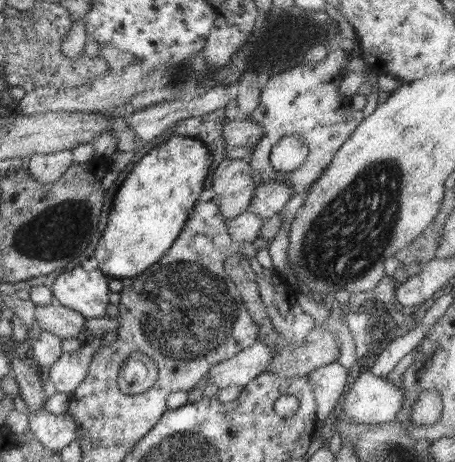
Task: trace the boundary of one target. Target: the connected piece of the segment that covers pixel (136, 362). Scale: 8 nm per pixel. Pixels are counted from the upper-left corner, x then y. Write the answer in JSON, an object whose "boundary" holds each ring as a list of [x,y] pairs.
{"boundary":[[[133,352],[120,368],[118,386],[125,395],[137,395],[153,387],[157,377],[157,364],[145,353]]]}

